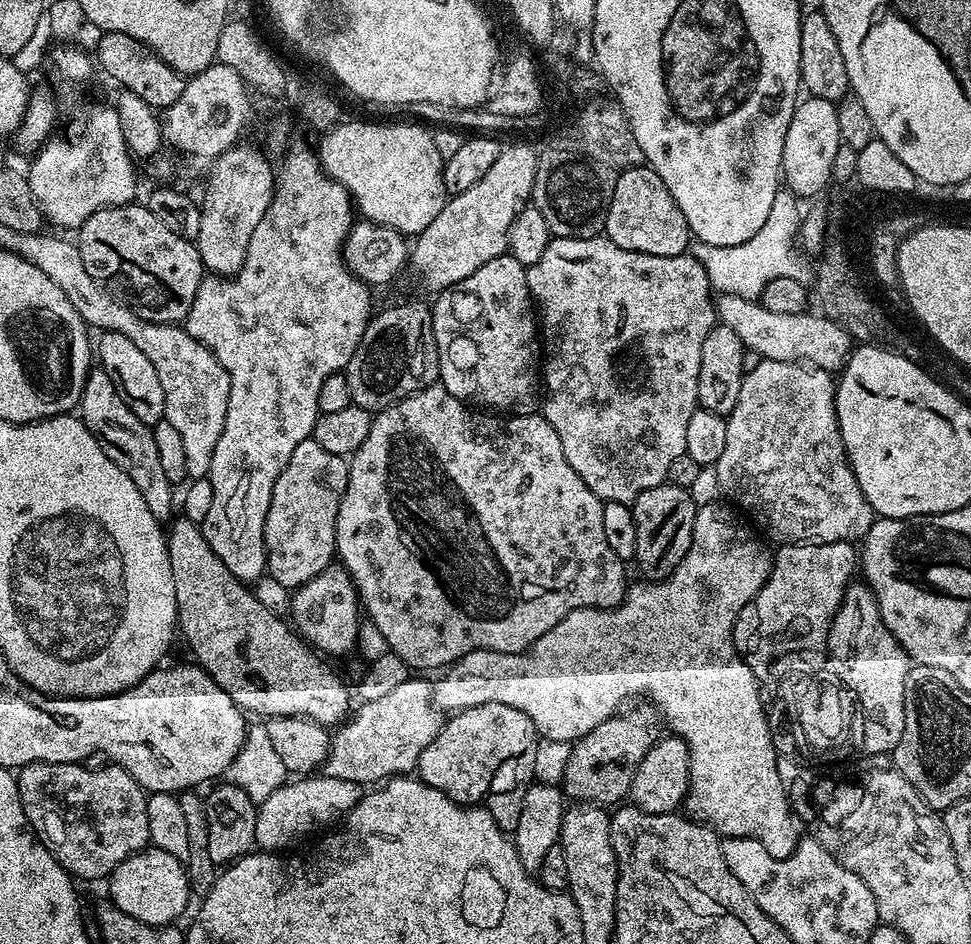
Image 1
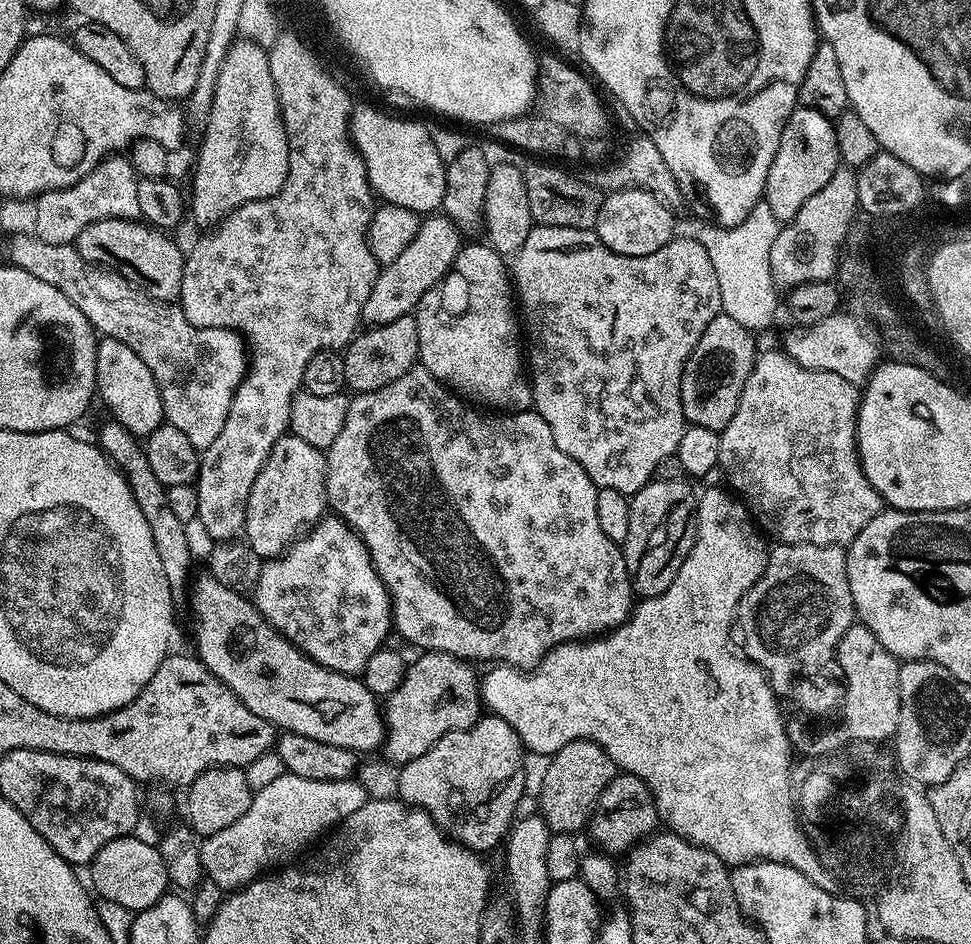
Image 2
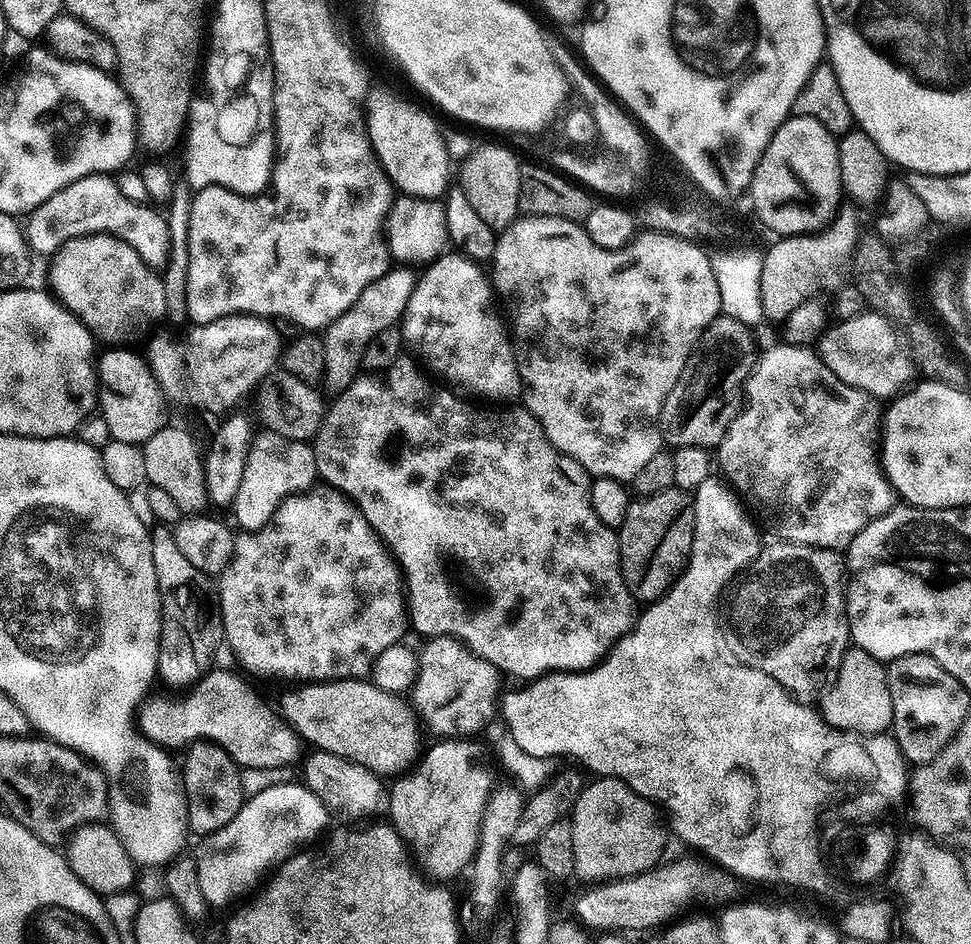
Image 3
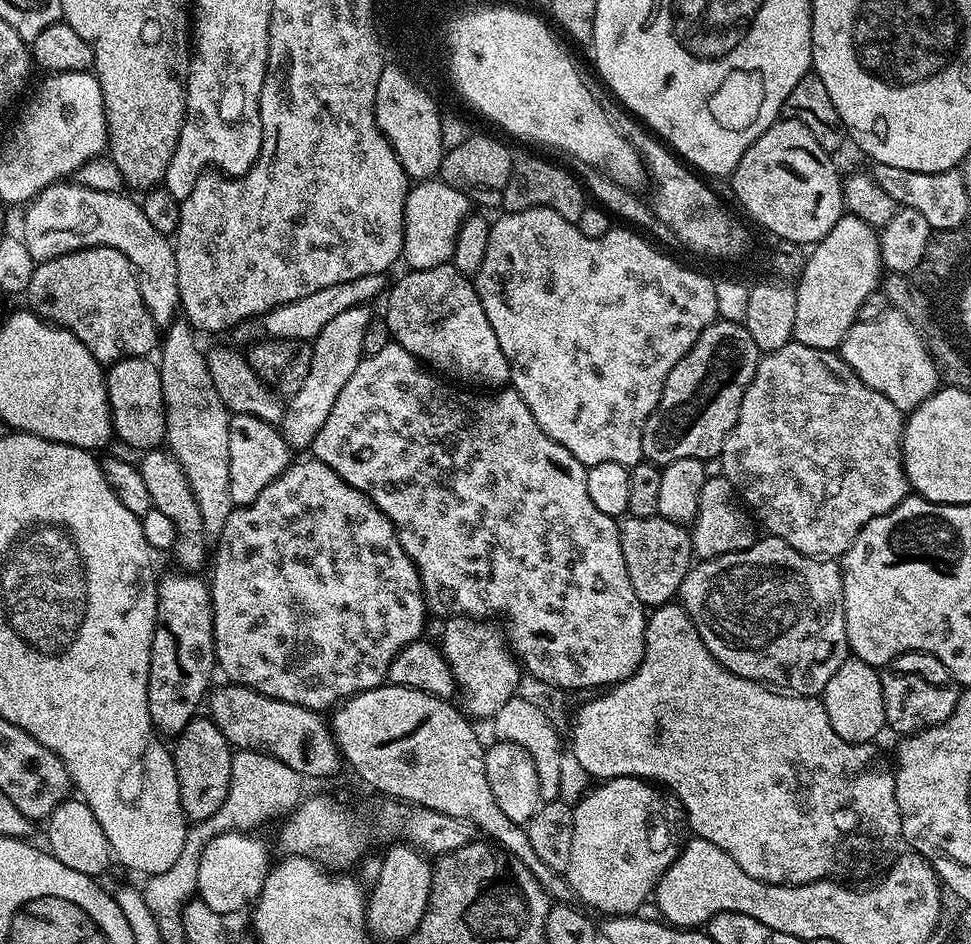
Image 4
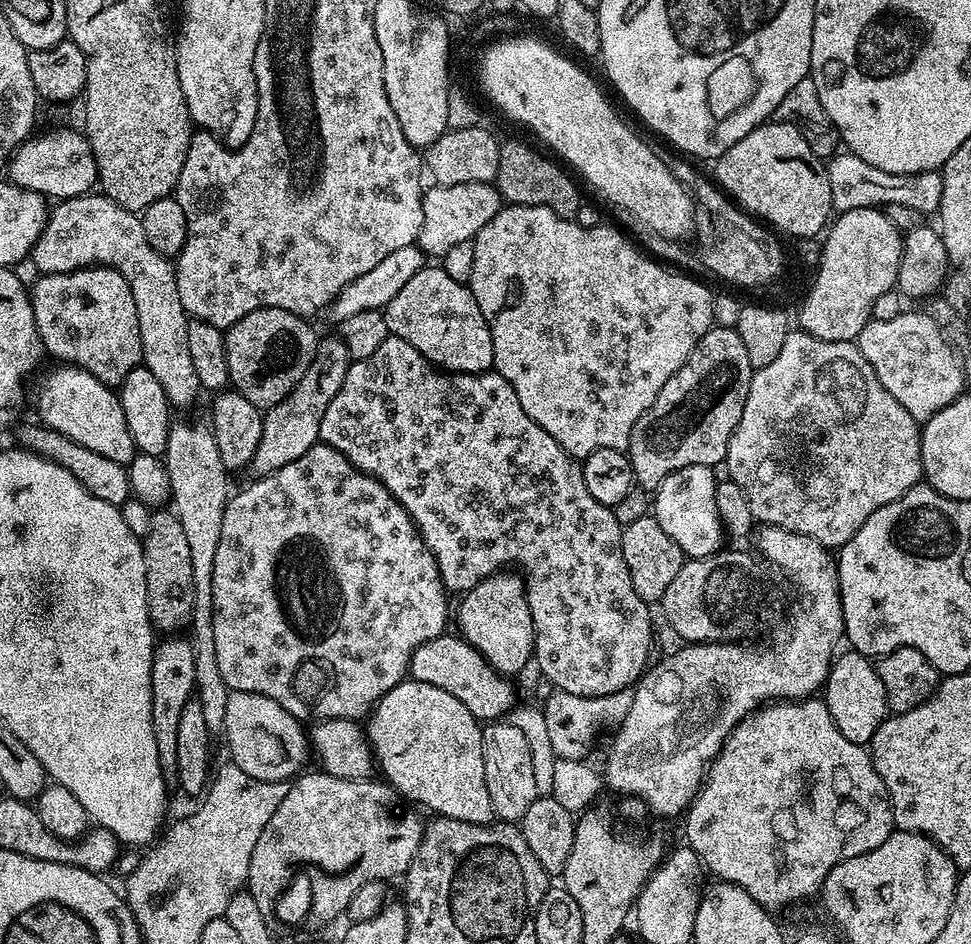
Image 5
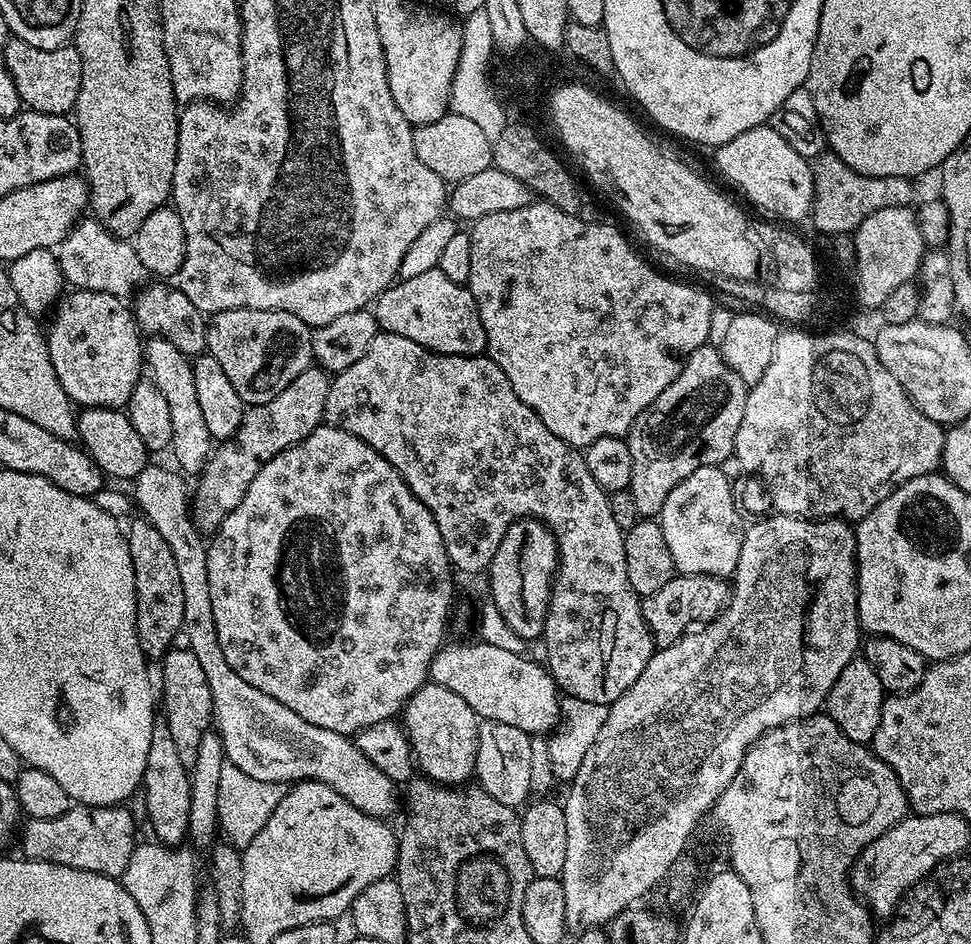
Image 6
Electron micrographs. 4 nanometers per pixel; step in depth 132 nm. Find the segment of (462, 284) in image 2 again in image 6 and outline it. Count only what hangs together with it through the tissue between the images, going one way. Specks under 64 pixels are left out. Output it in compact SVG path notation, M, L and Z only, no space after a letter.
M440 267L426 270L426 274L418 274L418 278L406 278L393 283L392 287L376 297L374 315L379 331L402 334L402 338L410 338L410 342L418 342L439 356L479 356L488 346L486 330L482 326L482 318L478 314L472 292L465 285L450 282Z

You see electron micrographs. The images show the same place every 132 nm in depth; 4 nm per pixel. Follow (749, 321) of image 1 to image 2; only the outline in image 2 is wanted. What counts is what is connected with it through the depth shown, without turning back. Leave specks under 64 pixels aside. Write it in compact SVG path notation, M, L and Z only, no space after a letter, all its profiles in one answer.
M837 314L830 318L822 318L822 322L809 324L805 328L793 327L793 332L785 340L783 337L782 348L791 360L810 370L833 372L838 374L838 378L846 378L846 382L863 386L867 384L869 376L878 367L878 359L876 360L877 341L875 339L872 341L860 329L861 321L855 315L853 315L854 317L844 315Z

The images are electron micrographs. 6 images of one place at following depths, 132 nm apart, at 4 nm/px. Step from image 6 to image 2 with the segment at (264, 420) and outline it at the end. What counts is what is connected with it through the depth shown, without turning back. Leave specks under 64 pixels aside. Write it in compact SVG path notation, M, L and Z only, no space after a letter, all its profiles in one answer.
M443 214L429 215L421 223L414 242L410 242L410 246L406 246L406 250L402 250L402 254L398 254L398 258L394 258L394 262L383 265L377 271L376 281L370 290L370 298L366 298L366 306L362 306L361 321L365 325L375 326L386 322L394 322L394 318L409 315L422 298L422 294L426 294L426 290L430 290L430 286L434 286L447 272L452 270L452 264L456 261L456 255L460 253L461 247L462 233L456 227L455 222Z

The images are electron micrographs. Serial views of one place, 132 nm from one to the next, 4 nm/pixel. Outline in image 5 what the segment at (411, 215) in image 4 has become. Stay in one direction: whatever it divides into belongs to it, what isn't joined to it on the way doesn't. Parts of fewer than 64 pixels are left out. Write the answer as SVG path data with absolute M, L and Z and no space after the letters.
M462 182L458 186L436 184L429 187L422 202L422 226L418 246L429 257L443 257L450 246L475 238L478 230L482 230L482 226L486 226L486 222L490 222L490 218L494 218L501 207L500 189L495 183Z

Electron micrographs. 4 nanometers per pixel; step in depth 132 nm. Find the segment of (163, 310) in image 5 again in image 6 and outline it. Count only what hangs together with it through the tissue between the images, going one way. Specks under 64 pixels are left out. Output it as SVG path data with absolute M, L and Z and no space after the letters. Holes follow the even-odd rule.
M95 218L81 219L79 224L71 228L67 238L58 246L58 259L65 285L81 292L132 294L146 280L146 273L135 247L127 239L107 232ZM152 338L144 344L144 358L152 364L151 379L155 380L158 390L166 397L170 405L170 419L174 426L172 435L171 455L176 455L175 467L181 473L199 474L203 472L204 465L208 463L213 451L214 441L210 430L206 428L206 422L202 419L202 410L198 407L198 393L194 390L194 370L192 360L185 356L174 342Z

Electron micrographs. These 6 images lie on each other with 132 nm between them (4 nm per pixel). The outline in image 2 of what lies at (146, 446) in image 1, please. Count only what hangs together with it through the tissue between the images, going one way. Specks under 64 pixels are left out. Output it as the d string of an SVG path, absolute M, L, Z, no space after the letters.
M111 418L105 420L105 424L100 428L98 447L128 479L128 485L134 494L134 502L138 502L142 514L146 514L146 522L150 525L150 535L154 538L154 546L158 546L158 558L162 558L162 570L166 570L166 578L170 582L173 593L180 594L183 588L185 591L193 575L192 548L188 545L189 529L178 520L174 510L171 509L168 489L162 482L158 482L154 470L150 470L150 462L144 453L143 443L118 421Z

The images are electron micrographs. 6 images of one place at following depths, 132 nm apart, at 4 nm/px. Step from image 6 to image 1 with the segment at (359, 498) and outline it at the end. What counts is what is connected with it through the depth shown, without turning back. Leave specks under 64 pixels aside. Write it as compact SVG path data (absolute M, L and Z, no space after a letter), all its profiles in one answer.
M329 566L310 578L290 596L290 624L305 644L311 646L317 653L328 656L344 656L347 652L355 653L358 648L358 637L362 623L362 605L356 595L354 582L348 577L348 572L342 566Z

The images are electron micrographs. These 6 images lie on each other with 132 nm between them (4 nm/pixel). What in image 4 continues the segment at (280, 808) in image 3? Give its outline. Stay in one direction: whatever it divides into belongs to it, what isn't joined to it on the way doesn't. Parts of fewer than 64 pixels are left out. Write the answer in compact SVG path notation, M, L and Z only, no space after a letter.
M224 832L214 837L199 858L199 899L206 902L210 910L223 916L230 916L244 907L247 909L260 895L271 860L265 842L256 834Z

